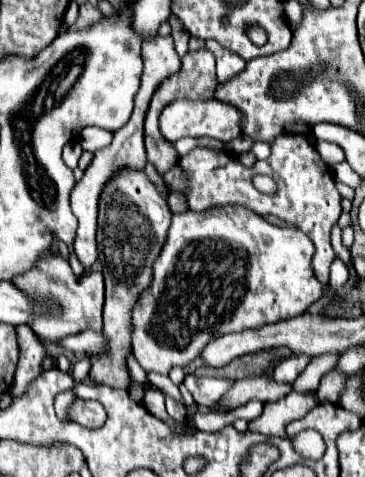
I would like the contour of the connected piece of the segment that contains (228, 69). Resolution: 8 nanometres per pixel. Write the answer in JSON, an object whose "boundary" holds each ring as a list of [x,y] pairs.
{"boundary":[[[207,39],[207,41],[205,41],[205,47],[207,47],[207,49],[215,55],[215,59],[217,59],[217,79],[219,79],[219,81],[231,79],[233,75],[237,75],[237,73],[241,71],[241,67],[245,67],[245,61],[243,61],[237,53],[233,53],[233,51],[229,51],[229,49],[225,49],[225,47],[221,47],[217,41]]]}

